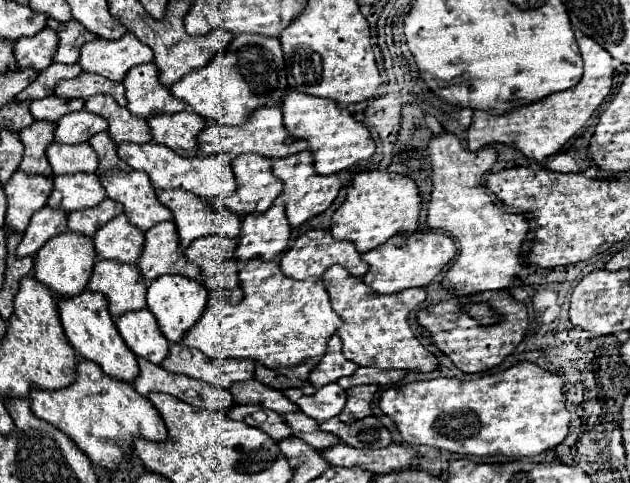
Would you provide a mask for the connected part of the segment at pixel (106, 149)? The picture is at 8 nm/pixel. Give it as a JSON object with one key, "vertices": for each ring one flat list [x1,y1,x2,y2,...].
{"vertices":[[104,131,104,133,94,135,88,143,92,145,92,149,96,151,98,161,100,161,98,171,96,171,96,175,98,175,98,177,102,177,104,173,108,173,108,171,112,171,112,169,132,171,132,167,128,167,124,161,120,161,120,159,118,159,118,155,116,155,116,143,112,143,112,139,108,137,108,133,106,133,106,131]]}

